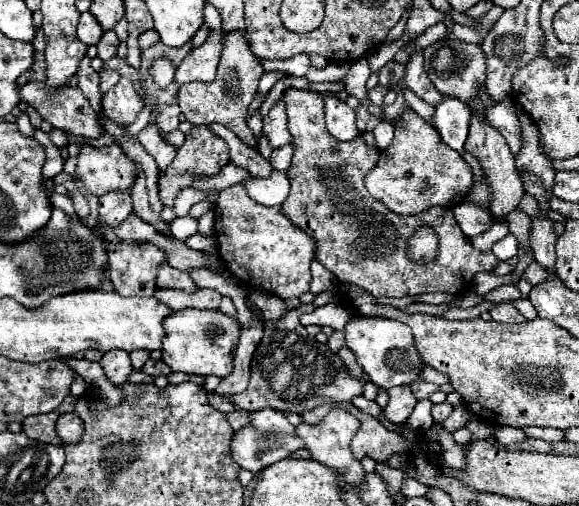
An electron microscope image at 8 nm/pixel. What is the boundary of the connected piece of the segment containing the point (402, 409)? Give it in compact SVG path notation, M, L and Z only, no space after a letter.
M394 386L388 390L390 394L390 402L384 408L384 416L388 422L394 424L404 424L404 420L412 414L414 406L416 406L416 398L410 390L410 386Z

